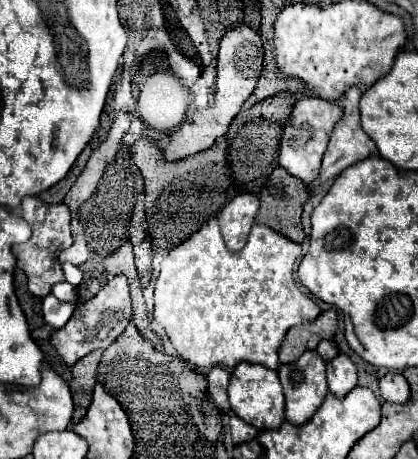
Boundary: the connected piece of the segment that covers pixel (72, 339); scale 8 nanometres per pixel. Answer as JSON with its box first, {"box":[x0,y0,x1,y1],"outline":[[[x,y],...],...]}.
{"box":[51,277,131,365],"outline":[[[113,277],[93,299],[75,307],[69,323],[51,335],[51,345],[67,365],[75,365],[81,357],[95,349],[107,349],[131,321],[131,297],[125,277]]]}

